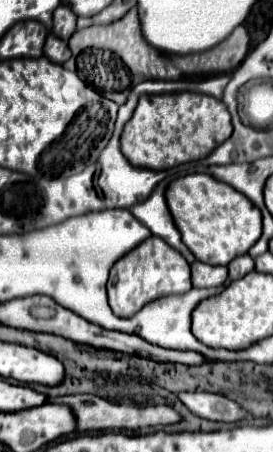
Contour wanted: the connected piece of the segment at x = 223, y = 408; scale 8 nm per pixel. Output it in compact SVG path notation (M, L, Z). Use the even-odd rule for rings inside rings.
M194 391L194 393L178 393L178 399L198 417L210 419L210 421L238 421L246 417L246 411L238 407L234 401L226 399L224 395Z

